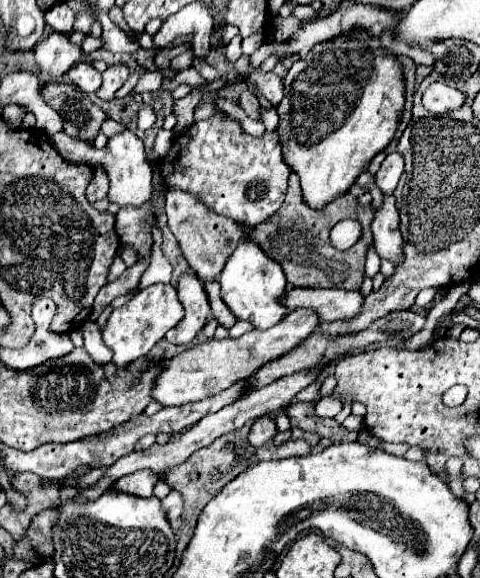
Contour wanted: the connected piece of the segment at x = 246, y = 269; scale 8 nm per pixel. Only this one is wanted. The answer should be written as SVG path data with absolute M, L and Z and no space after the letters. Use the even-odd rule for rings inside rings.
M248 239L240 241L240 245L234 249L234 253L228 257L222 269L220 285L222 285L222 301L230 307L236 319L250 321L256 329L270 329L286 315L286 309L278 301L278 297L282 297L286 291L284 271L254 241Z

